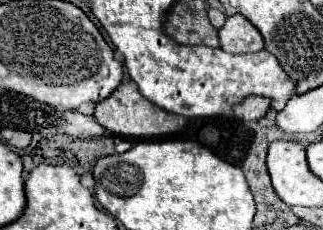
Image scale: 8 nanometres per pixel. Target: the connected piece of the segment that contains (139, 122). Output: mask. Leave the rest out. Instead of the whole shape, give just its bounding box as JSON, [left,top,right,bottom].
[95,82,185,138]

